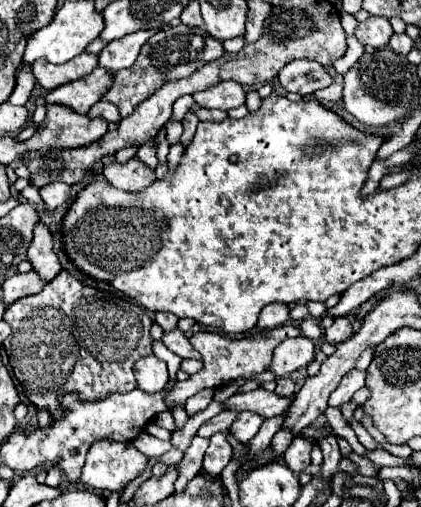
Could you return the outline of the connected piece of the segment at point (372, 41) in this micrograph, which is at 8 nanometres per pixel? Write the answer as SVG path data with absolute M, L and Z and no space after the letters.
M372 16L366 22L360 22L356 28L356 38L360 40L362 46L372 46L372 48L386 48L390 42L390 36L394 34L388 18Z

